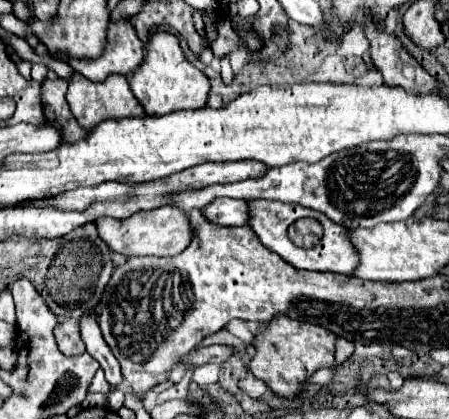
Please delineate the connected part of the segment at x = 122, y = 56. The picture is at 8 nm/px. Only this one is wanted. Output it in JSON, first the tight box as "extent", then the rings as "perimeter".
{"extent":[48,17,144,81],"perimeter":[[[122,17],[118,21],[108,23],[106,47],[100,57],[72,59],[72,57],[58,57],[50,51],[48,55],[64,63],[70,63],[74,71],[78,71],[90,81],[104,81],[112,73],[128,75],[130,71],[134,71],[144,59],[144,43],[136,35],[136,29],[130,25],[130,17]]]}

